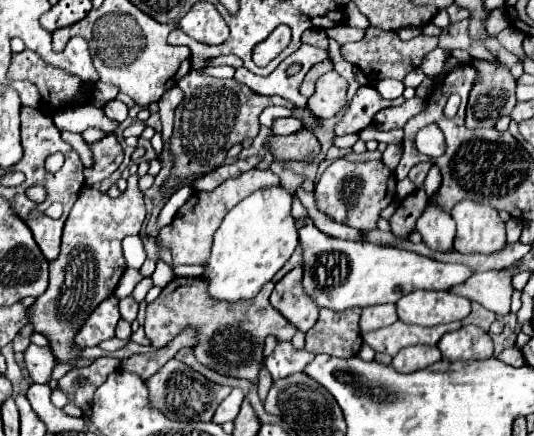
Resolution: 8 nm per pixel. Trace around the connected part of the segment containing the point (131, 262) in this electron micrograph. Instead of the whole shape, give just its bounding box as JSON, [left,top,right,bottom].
[122,235,147,270]

